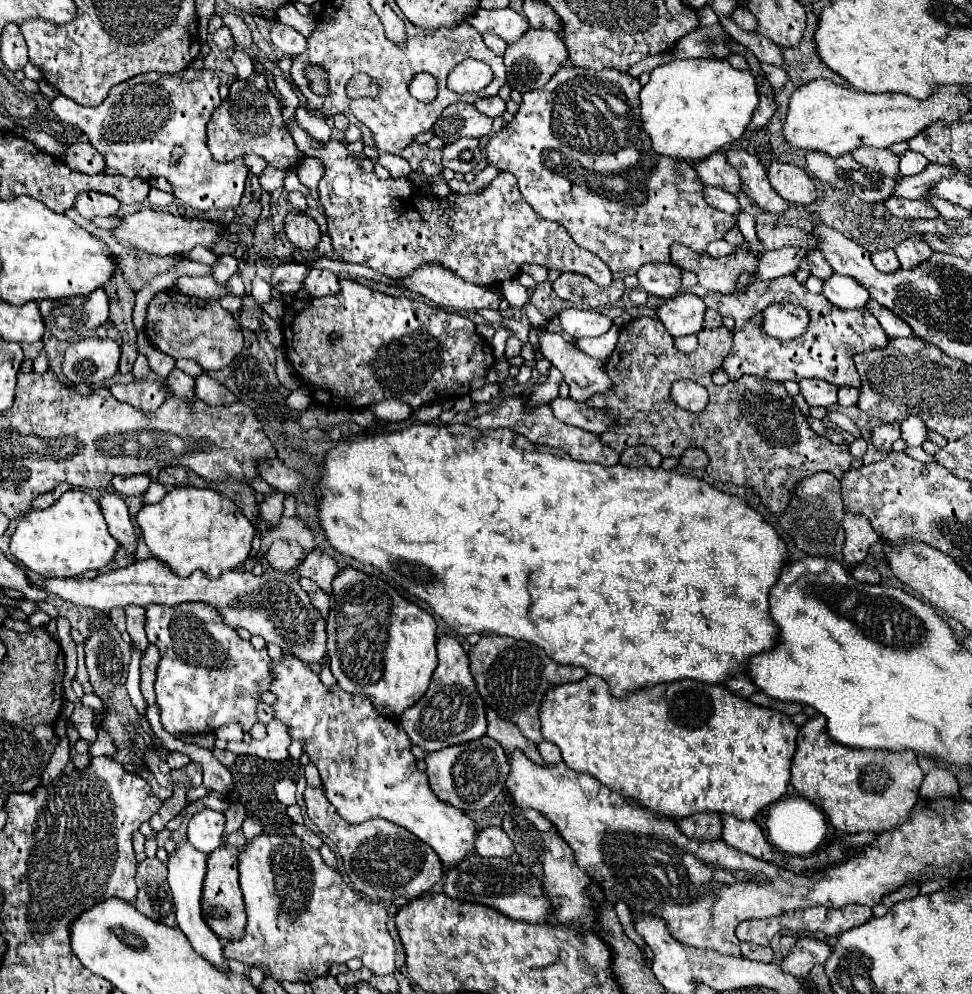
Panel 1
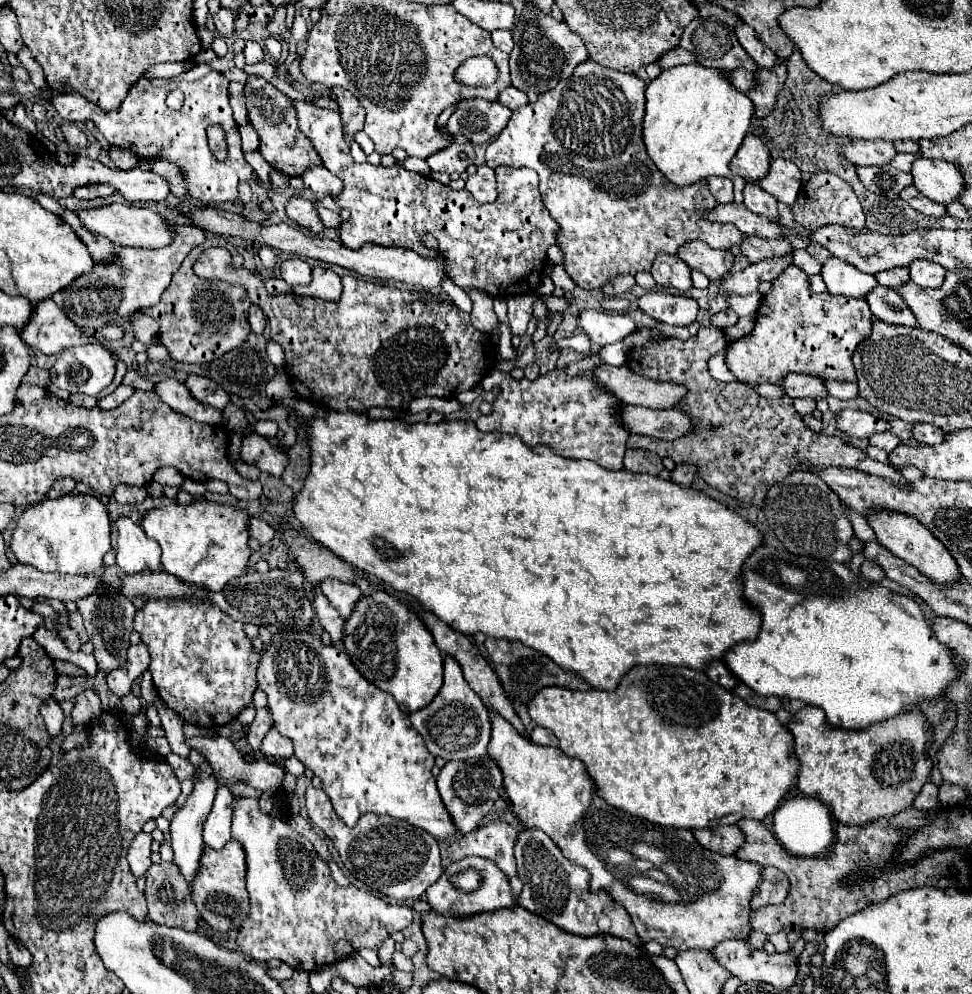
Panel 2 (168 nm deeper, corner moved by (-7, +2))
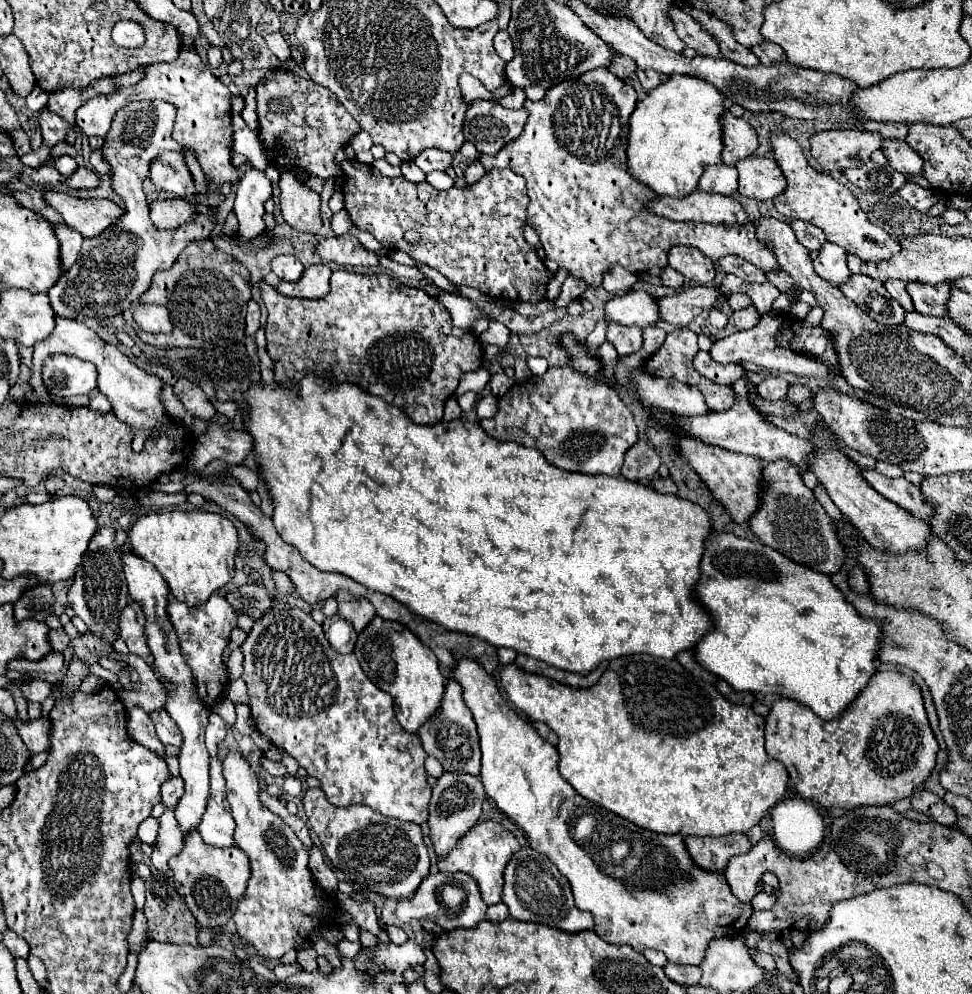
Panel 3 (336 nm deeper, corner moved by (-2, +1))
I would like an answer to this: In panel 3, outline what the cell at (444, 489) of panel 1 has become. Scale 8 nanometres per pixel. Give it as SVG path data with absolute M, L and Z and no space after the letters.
M306 373L300 383L294 383L292 387L280 383L266 385L264 381L258 381L248 387L244 401L248 415L244 425L254 439L258 475L266 481L268 495L274 505L274 527L288 545L294 545L306 561L322 571L342 573L372 591L380 591L404 603L412 613L436 621L450 631L476 635L496 647L510 647L572 673L590 673L604 659L616 659L632 653L674 659L676 653L692 649L700 641L700 635L706 635L712 629L708 613L692 595L700 577L700 557L704 553L702 539L708 537L712 527L708 513L692 501L676 495L662 495L624 477L584 475L556 469L544 461L540 451L512 441L500 443L488 437L478 423L466 419L418 425L404 411L382 401L382 397L374 397L354 383L334 383L328 375Z

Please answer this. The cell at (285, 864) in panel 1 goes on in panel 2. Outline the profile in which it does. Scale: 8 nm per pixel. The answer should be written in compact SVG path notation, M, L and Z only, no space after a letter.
M255 798L233 802L231 834L247 856L245 880L251 898L251 912L237 934L237 944L255 962L277 958L295 970L315 972L363 948L379 950L391 934L411 924L409 906L385 902L355 886L339 886L313 844L287 822L263 814Z

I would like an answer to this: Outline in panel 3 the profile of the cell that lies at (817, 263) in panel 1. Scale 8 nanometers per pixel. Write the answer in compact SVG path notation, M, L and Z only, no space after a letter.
M790 221L790 227L794 229L798 243L810 251L812 249L818 251L820 245L826 243L826 235L822 233L822 229L818 229L816 225L812 225L808 221Z

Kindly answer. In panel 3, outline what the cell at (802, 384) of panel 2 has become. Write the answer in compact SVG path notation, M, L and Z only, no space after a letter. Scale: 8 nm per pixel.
M766 377L762 383L758 383L758 395L762 399L778 401L786 397L786 387L788 387L788 381L784 381L782 377Z

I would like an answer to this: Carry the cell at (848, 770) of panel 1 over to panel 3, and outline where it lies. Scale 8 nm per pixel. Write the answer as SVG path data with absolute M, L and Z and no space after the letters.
M878 669L858 697L832 721L816 717L812 709L798 701L776 699L766 717L766 751L786 767L790 781L804 799L816 801L822 807L854 809L860 805L892 805L910 797L934 769L938 743L926 719L920 687L912 677L902 671Z

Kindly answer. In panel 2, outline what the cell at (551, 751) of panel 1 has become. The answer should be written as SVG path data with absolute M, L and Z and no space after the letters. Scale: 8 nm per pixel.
M537 726L533 732L531 732L531 740L533 742L537 742L537 744L541 744L541 746L559 746L559 742L557 742L557 738L549 732L549 730L545 730L545 728L541 728L541 726Z

